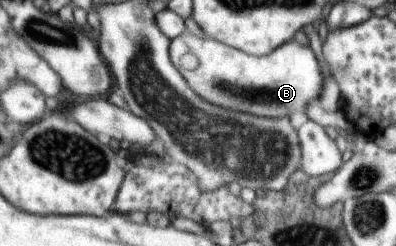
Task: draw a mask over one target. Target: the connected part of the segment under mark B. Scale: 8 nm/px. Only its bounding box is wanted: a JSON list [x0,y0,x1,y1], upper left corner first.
[169,31,326,118]

